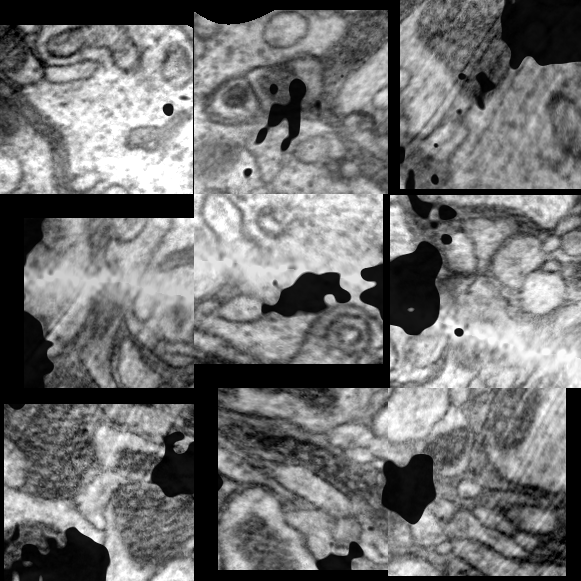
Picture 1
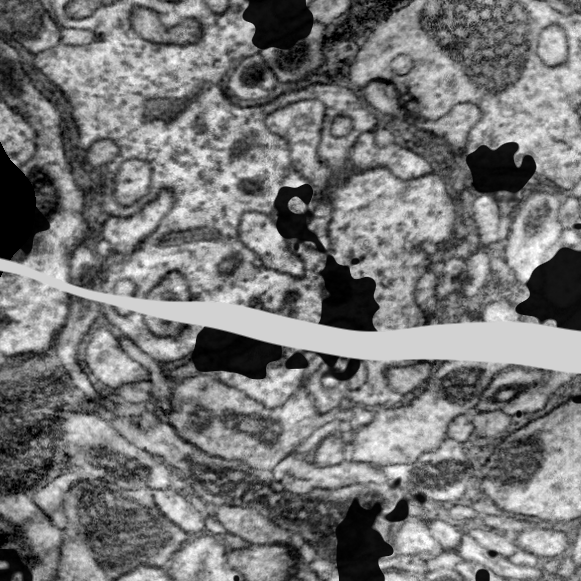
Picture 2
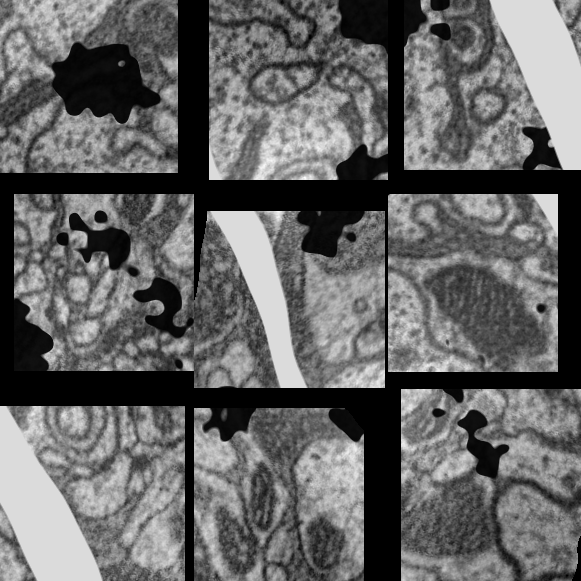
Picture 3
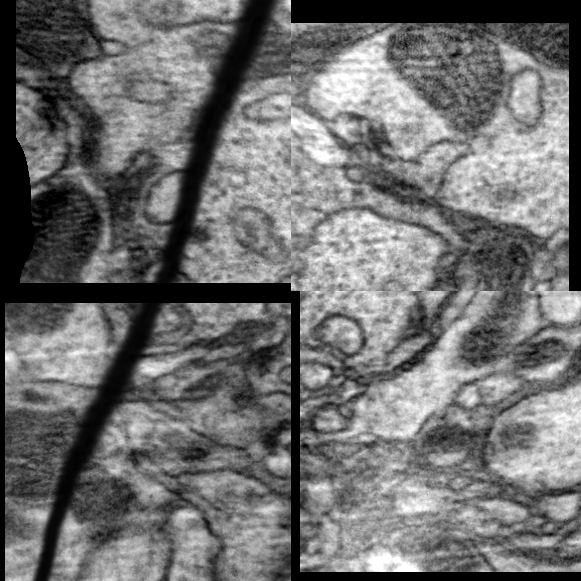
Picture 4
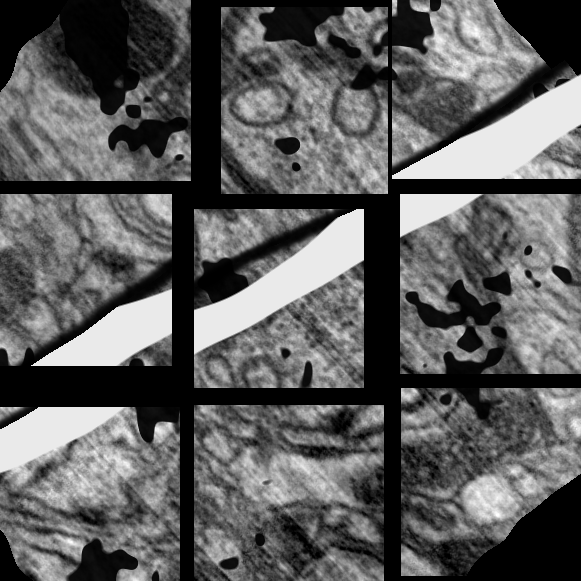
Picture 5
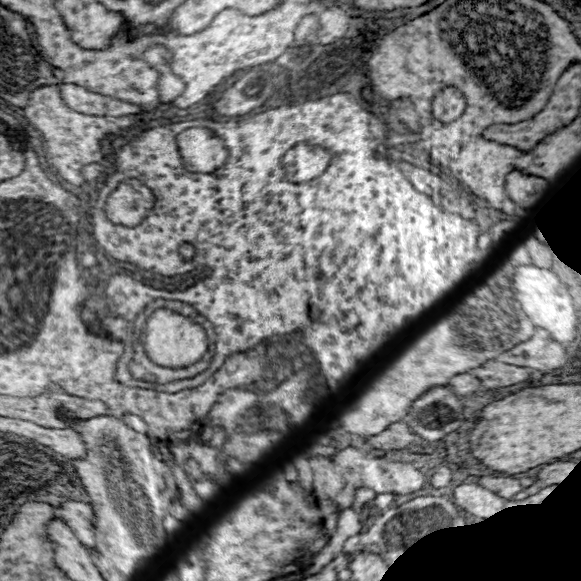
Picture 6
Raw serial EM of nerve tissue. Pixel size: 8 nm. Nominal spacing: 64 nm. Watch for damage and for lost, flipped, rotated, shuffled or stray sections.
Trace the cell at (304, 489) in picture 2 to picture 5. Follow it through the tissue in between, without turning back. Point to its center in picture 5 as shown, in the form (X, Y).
(162, 430)

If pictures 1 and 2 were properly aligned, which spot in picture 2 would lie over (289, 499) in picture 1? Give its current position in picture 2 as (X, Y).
(235, 545)

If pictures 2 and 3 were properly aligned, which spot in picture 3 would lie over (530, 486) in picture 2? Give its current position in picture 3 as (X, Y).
(349, 537)

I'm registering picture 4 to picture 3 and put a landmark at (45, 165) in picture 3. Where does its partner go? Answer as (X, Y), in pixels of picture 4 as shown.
(345, 229)

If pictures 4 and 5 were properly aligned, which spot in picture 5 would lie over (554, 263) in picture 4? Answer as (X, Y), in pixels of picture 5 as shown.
(545, 461)

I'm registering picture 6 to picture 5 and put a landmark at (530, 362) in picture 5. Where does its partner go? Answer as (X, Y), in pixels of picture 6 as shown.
(500, 201)

